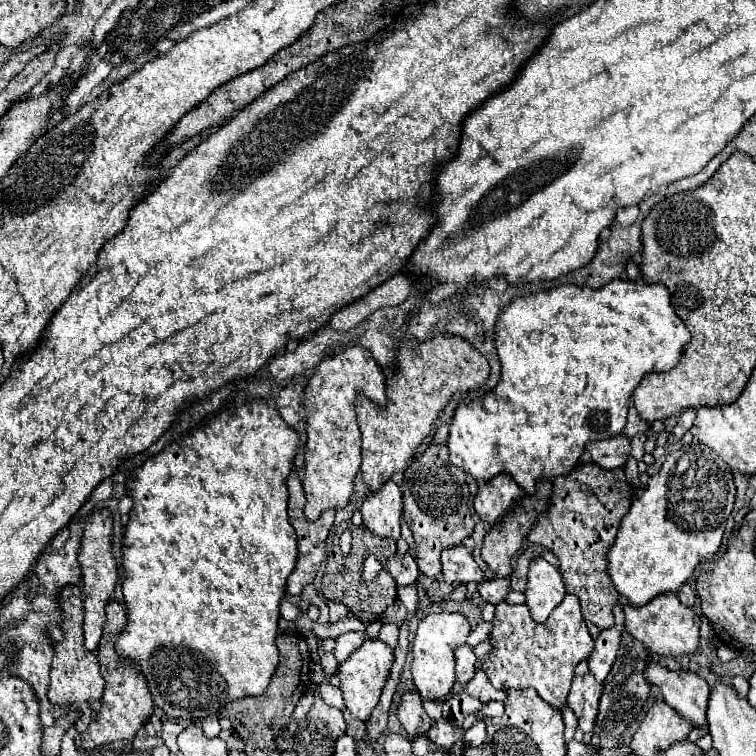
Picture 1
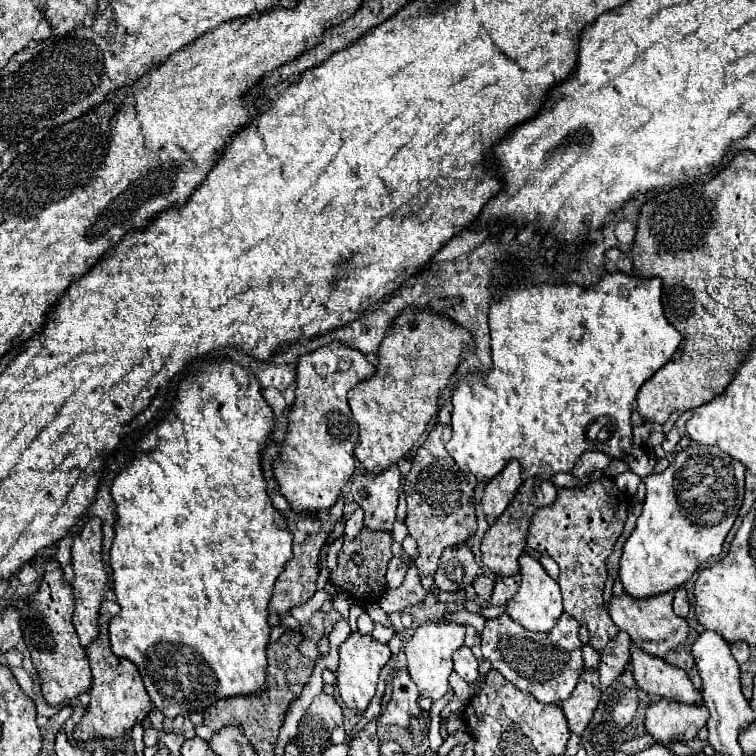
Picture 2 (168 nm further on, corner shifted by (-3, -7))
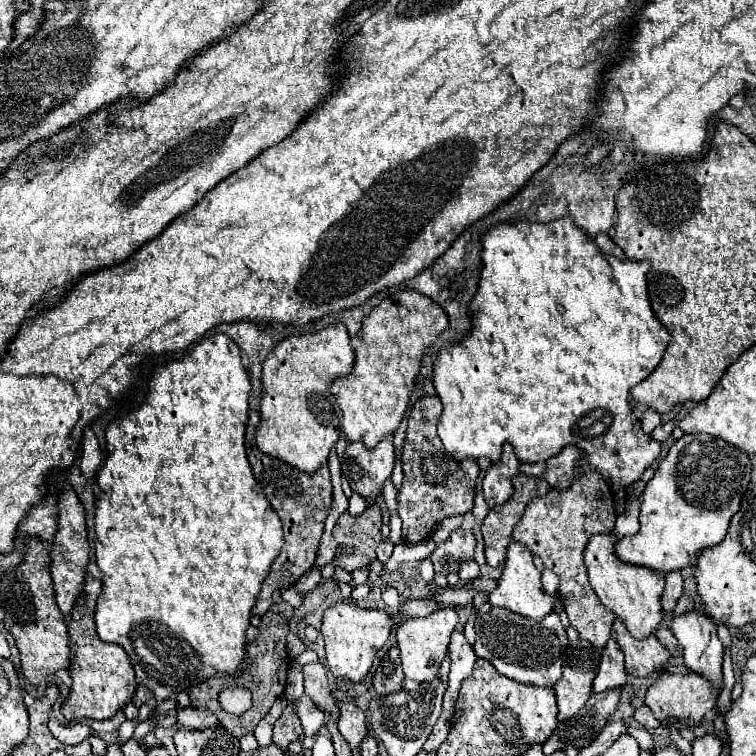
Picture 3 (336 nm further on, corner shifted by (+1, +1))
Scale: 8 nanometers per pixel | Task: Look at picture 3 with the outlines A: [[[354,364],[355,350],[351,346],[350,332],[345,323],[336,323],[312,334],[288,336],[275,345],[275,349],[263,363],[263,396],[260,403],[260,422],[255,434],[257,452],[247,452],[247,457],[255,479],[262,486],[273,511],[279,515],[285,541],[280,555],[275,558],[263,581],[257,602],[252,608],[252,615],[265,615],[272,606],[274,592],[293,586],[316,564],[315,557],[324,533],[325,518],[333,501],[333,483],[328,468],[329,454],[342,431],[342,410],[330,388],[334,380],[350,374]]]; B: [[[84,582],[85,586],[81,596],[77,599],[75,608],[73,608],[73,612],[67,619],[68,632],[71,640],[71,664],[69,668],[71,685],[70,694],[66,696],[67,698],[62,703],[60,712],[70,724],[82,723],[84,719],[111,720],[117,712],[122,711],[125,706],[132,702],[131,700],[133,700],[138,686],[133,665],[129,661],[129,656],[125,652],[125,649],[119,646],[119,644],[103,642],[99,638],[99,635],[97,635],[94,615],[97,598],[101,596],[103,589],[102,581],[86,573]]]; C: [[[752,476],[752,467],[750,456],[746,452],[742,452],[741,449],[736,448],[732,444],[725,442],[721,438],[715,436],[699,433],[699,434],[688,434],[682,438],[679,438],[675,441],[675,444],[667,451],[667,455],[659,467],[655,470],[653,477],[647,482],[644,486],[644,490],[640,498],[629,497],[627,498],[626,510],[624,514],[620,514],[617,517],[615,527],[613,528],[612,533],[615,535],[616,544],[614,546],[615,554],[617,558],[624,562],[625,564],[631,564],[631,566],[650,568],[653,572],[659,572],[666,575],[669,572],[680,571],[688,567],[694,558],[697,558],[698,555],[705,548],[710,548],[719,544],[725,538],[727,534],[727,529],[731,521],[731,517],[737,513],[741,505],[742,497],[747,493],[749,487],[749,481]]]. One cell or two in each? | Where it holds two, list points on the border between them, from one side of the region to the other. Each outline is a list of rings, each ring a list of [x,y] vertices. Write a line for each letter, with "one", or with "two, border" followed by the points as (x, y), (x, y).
A: two, border (258, 446), (268, 455), (306, 473), (312, 473), (323, 463), (327, 463)
B: one
C: two, border (638, 498), (638, 530), (633, 535), (625, 535), (616, 541)

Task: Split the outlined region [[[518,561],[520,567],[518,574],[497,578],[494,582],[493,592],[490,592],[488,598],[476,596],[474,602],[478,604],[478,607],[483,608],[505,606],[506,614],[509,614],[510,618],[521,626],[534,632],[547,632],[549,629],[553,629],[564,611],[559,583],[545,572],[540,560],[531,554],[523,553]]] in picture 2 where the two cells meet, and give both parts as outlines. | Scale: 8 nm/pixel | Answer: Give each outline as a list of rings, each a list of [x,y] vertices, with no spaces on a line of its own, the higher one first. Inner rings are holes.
[[[523,553],[518,561],[520,567],[518,574],[521,575],[521,582],[518,585],[517,595],[513,596],[513,599],[505,605],[505,612],[512,620],[528,630],[547,632],[549,629],[553,629],[564,611],[559,583],[545,572],[540,560],[531,554]]]
[[[514,574],[508,577],[499,577],[494,582],[493,592],[488,598],[476,596],[474,602],[478,607],[505,606],[513,596],[517,595],[518,585],[521,582],[521,575]]]

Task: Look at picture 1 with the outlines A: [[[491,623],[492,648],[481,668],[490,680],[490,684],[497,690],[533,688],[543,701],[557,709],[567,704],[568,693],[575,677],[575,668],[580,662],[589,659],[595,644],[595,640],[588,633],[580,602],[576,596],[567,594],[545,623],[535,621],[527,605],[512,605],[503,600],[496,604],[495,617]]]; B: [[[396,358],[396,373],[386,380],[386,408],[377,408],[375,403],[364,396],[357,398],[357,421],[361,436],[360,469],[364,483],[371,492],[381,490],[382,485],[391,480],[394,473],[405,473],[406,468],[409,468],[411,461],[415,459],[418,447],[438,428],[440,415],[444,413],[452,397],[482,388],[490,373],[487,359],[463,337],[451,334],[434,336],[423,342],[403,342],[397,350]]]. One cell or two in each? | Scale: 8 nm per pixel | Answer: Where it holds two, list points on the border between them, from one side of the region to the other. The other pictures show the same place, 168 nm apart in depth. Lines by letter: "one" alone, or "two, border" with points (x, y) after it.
A: one
B: one

